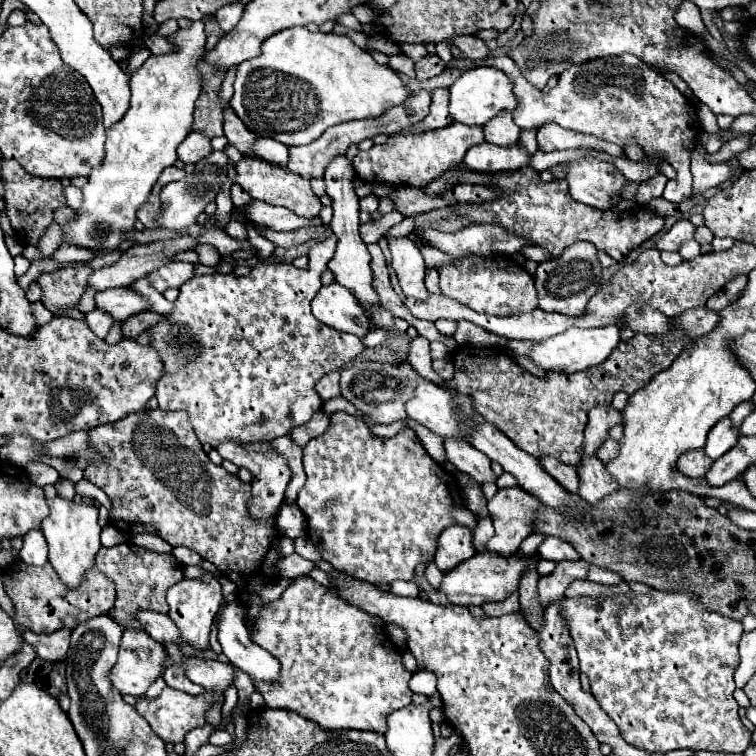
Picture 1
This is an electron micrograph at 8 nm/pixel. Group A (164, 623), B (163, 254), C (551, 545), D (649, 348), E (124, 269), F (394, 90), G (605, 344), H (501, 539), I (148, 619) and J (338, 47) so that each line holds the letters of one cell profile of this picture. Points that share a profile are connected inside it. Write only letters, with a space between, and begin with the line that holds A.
A I
B E
C
D
F J
G
H

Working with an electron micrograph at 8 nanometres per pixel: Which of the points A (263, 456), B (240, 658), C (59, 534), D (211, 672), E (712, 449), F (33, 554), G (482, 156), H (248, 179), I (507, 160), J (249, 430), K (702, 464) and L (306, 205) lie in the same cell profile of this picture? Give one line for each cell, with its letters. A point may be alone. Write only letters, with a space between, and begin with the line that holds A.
A
B
C
D
E
F
G I
H L
J
K

